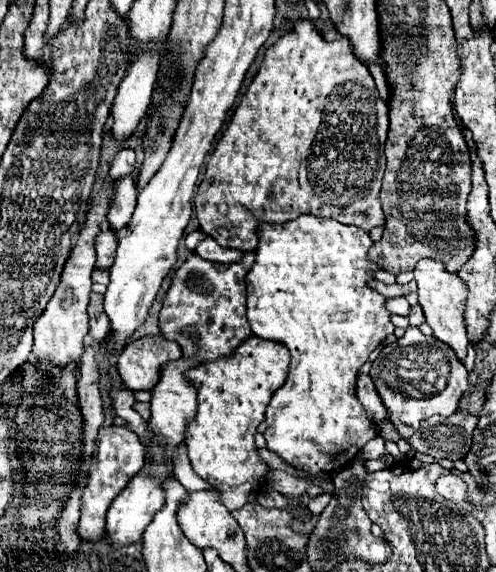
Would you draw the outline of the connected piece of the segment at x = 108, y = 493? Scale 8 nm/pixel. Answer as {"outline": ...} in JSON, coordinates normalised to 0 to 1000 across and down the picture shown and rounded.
{"outline":[[[204,747],[196,764],[196,792],[188,799],[179,837],[167,855],[163,872],[163,911],[159,911],[159,939],[208,939],[212,935],[212,897],[252,848],[288,820],[292,813],[292,781],[280,764],[256,747]]]}

